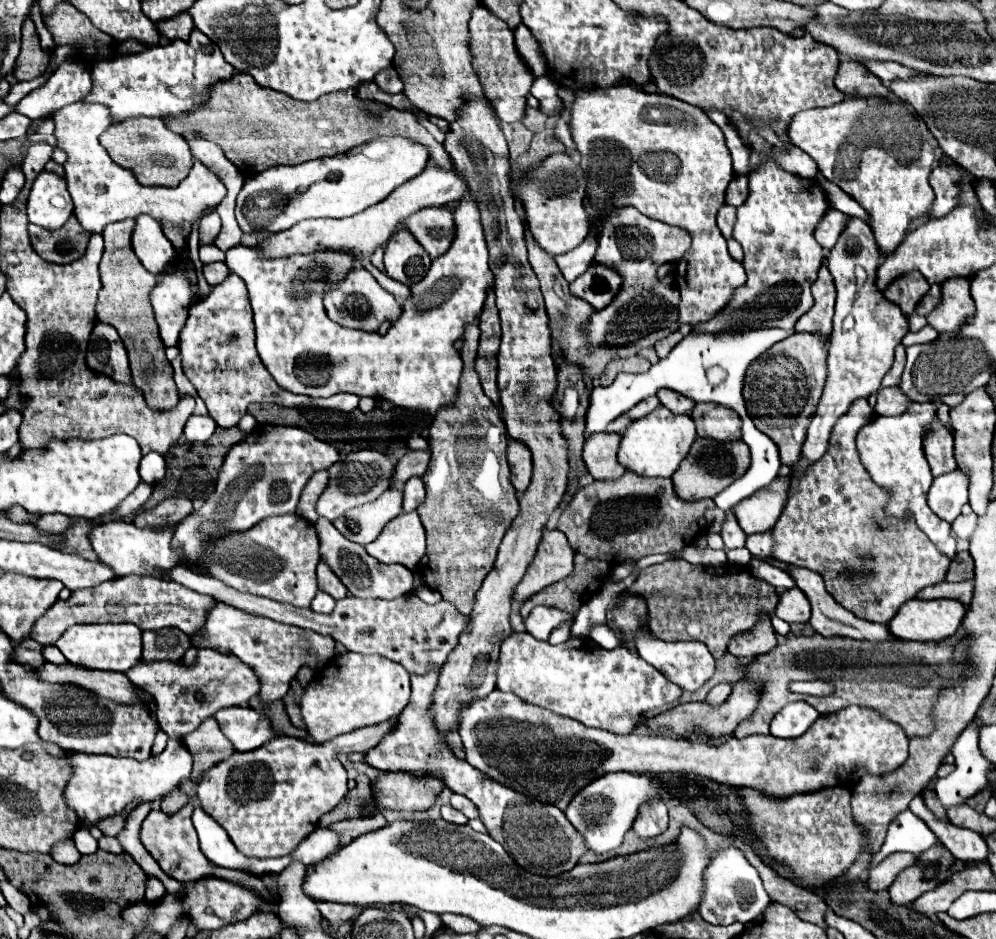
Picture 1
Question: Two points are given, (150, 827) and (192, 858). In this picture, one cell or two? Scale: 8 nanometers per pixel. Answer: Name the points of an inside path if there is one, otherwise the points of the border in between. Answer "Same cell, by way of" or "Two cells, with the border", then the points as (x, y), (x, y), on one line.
Same cell, by way of (189, 854)

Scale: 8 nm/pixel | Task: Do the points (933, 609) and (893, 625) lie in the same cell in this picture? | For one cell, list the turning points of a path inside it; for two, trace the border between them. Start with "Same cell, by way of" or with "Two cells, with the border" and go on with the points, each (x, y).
Same cell, by way of (905, 619)

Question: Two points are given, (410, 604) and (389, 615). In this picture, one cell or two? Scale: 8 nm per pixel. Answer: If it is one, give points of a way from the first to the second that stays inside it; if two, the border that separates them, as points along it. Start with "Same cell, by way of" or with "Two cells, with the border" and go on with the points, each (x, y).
Same cell, by way of (398, 605)

